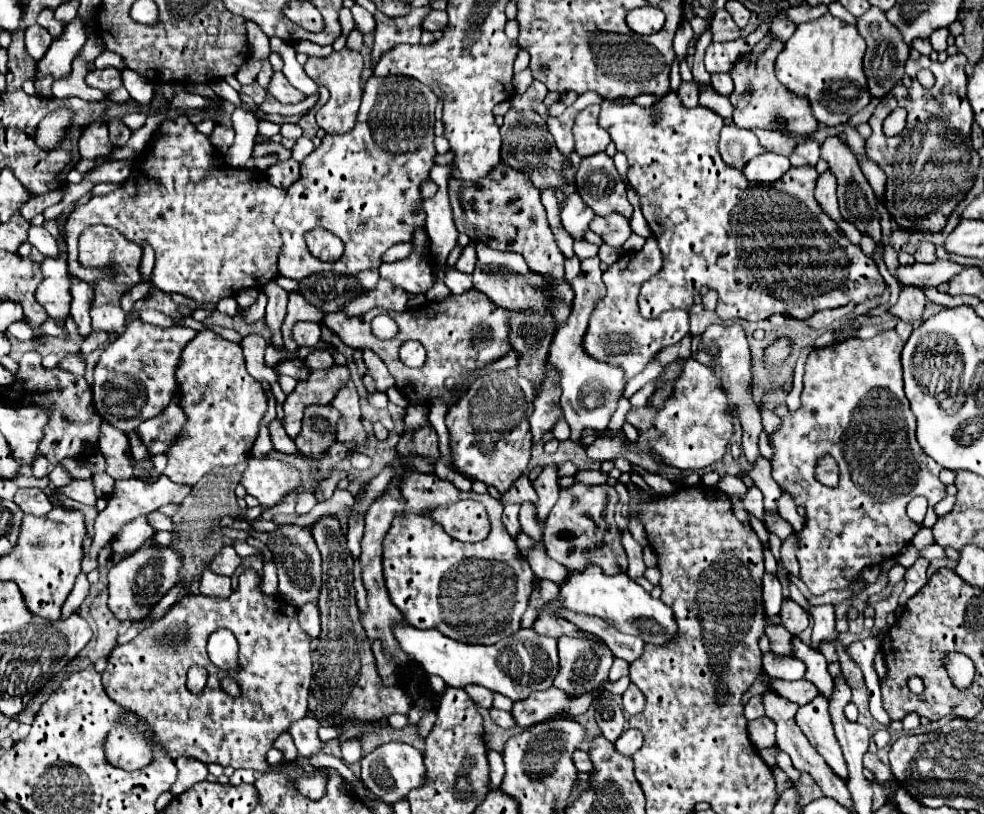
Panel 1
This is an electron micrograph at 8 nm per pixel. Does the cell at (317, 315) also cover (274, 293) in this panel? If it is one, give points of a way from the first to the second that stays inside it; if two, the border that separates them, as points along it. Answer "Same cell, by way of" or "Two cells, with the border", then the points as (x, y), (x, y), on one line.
Two cells, with the border (283, 346), (284, 342), (282, 338), (281, 327), (287, 314), (286, 308), (288, 305), (288, 294)

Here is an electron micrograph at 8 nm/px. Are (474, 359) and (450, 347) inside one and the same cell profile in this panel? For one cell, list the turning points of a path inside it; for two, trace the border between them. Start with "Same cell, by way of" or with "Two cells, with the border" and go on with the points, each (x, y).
Same cell, by way of (463, 352)

